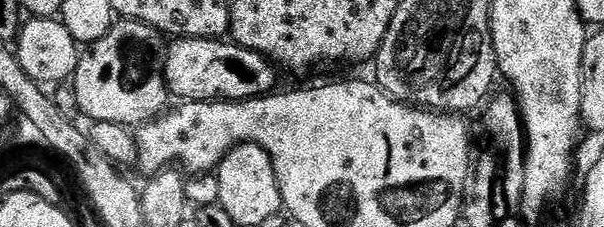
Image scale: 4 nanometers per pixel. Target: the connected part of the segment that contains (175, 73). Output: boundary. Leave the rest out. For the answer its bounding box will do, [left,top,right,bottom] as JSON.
[160,37,275,102]

